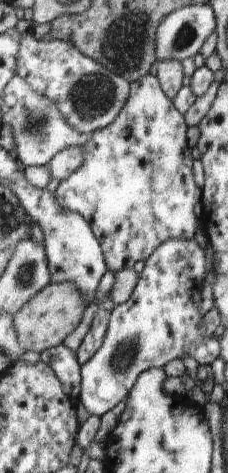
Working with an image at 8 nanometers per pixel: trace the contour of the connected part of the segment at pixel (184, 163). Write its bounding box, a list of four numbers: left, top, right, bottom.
[53,75,202,274]

